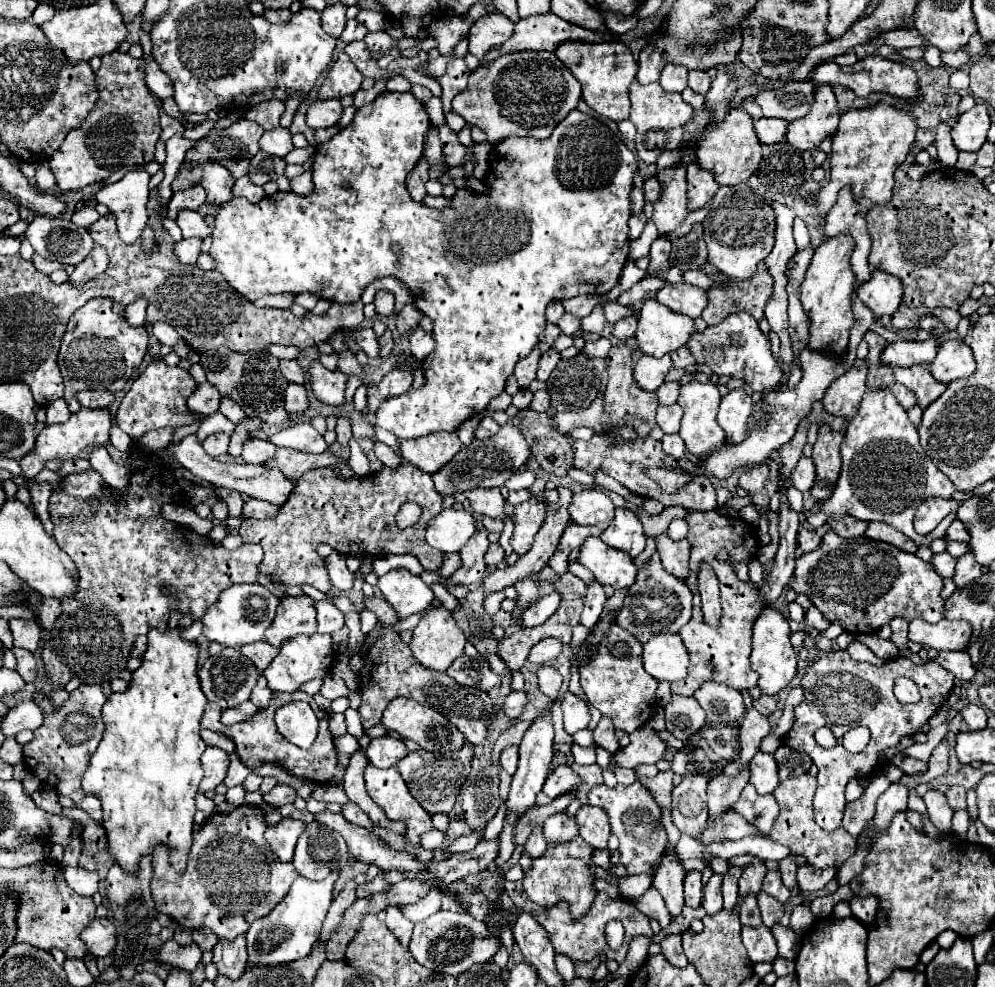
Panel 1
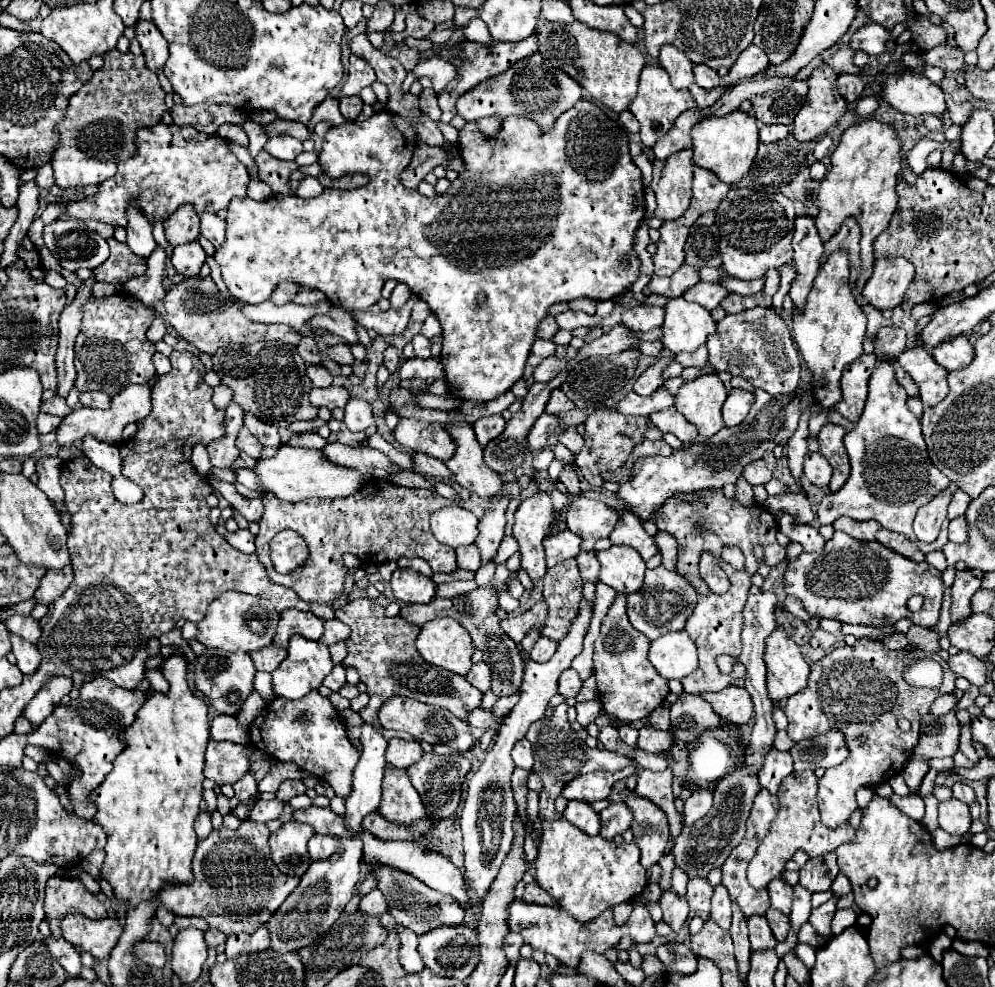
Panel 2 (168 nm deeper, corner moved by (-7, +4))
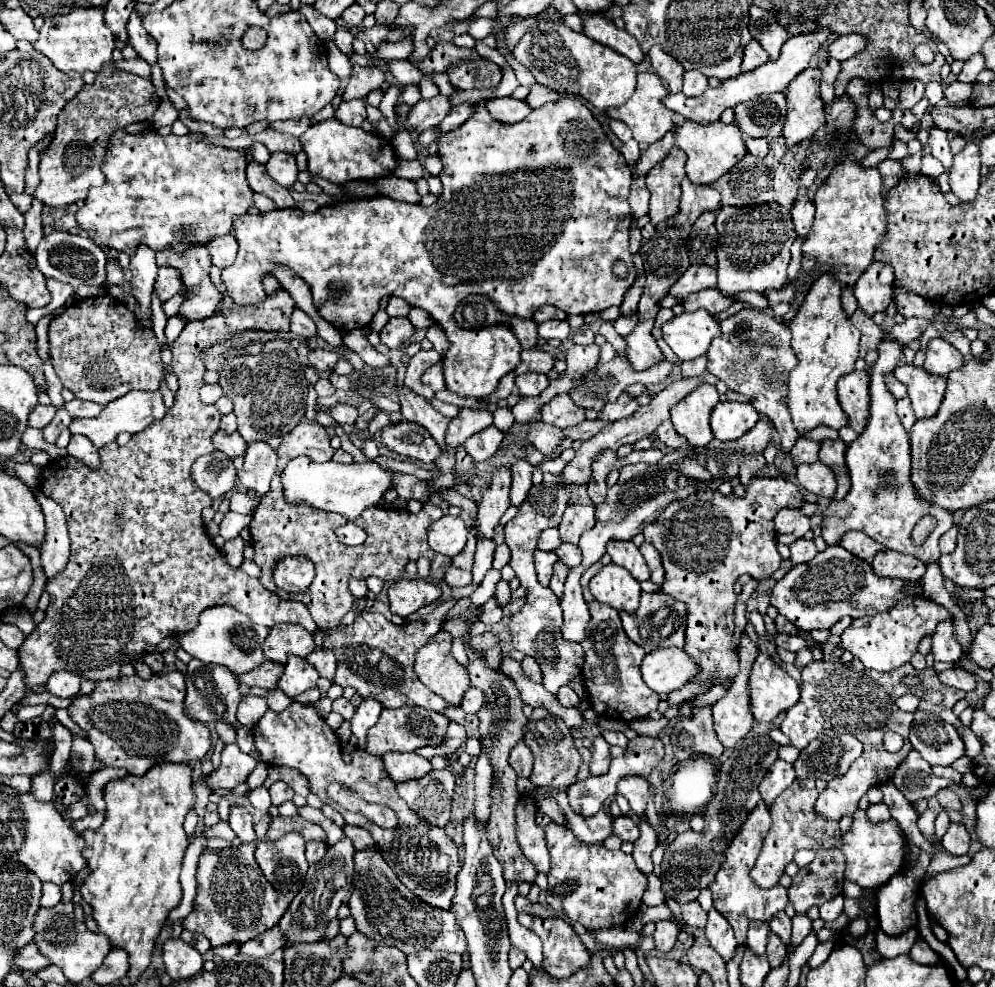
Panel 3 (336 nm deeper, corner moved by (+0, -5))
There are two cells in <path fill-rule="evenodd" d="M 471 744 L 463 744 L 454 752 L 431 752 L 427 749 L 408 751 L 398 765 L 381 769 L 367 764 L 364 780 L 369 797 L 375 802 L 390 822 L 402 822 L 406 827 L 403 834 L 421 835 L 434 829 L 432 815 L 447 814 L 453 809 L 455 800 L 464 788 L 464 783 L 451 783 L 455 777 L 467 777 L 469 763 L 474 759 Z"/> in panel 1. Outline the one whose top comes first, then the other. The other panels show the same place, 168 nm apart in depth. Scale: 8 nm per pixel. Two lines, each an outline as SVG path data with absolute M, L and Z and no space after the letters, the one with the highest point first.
M465 742L463 747L454 750L454 752L431 752L424 748L408 751L407 756L403 757L396 767L398 767L398 771L407 784L411 795L430 815L447 814L453 809L455 800L461 795L465 786L464 783L451 783L451 781L455 781L455 777L467 777L469 763L474 757L473 747Z
M367 764L364 780L369 797L382 808L387 819L404 824L405 836L421 835L434 829L432 815L411 795L398 767L381 769Z

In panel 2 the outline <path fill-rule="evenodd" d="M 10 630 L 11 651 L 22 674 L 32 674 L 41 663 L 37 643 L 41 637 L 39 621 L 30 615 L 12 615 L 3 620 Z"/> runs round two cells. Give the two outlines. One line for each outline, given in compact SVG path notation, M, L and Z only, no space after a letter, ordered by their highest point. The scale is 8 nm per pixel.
M12 615L8 619L3 620L11 635L17 635L22 640L29 641L37 645L41 637L39 621L33 619L30 615Z
M17 635L10 636L11 651L16 657L16 665L22 674L32 674L41 663L41 655L37 645L29 643L29 641L22 640Z

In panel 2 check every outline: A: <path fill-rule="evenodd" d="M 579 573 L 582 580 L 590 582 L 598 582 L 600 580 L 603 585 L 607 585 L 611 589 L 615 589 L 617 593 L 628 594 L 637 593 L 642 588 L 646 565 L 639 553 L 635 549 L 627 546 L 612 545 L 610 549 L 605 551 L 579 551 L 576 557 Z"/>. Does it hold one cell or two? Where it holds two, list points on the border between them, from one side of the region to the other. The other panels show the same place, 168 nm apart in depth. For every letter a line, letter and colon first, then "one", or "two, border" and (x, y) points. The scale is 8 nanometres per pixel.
A: two, border (595, 552), (595, 558), (599, 564), (597, 572), (599, 579)

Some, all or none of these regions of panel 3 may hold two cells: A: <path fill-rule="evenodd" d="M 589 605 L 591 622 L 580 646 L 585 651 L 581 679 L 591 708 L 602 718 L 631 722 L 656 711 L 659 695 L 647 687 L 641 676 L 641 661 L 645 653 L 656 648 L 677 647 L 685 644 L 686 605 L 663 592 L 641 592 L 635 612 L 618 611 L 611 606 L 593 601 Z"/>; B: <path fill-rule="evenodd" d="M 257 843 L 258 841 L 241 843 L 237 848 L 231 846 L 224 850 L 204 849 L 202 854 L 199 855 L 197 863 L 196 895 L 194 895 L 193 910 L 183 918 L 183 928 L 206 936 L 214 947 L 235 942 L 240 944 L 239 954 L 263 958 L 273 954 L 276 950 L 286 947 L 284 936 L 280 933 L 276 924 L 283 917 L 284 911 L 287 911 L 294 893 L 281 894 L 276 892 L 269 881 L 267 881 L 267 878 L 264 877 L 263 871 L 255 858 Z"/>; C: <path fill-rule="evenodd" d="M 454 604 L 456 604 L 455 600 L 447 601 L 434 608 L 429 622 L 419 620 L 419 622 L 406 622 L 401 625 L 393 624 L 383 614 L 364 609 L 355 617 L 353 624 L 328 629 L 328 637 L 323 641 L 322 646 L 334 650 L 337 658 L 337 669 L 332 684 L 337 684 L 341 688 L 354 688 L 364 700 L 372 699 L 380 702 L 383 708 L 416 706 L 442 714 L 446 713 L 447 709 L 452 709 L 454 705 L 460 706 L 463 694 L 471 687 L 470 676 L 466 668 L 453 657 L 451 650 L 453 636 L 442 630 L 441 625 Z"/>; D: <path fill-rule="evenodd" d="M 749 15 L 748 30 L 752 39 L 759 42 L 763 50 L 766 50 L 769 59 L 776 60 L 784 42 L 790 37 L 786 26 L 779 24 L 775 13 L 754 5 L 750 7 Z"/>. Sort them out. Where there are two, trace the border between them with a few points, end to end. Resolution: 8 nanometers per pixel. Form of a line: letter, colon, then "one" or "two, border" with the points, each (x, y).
A: two, border (619, 611), (618, 616), (623, 632), (645, 652)
B: two, border (275, 927), (265, 929), (240, 944)
C: two, border (441, 629), (414, 653), (413, 668), (416, 675), (431, 690), (452, 706)
D: one

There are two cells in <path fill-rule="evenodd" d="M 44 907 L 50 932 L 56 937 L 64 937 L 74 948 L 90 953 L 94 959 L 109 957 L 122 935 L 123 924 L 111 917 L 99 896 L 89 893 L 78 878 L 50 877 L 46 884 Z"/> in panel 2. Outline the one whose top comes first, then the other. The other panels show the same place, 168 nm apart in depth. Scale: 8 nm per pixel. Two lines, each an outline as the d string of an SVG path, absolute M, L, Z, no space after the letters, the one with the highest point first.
M70 876L50 877L46 884L44 907L49 930L56 937L61 936L59 921L68 908L76 908L93 920L105 919L109 914L99 896L89 893L80 879Z
M68 908L59 925L66 941L97 960L110 956L123 932L123 924L110 914L105 919L93 920L76 908Z

